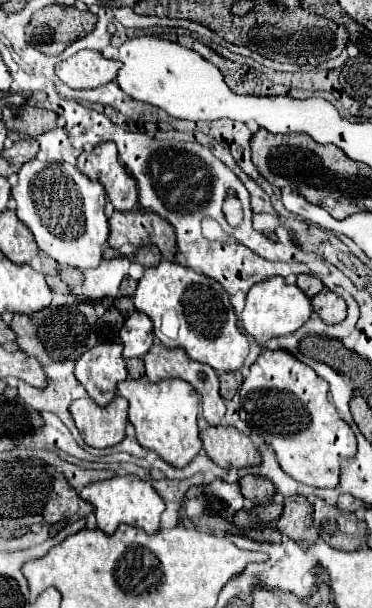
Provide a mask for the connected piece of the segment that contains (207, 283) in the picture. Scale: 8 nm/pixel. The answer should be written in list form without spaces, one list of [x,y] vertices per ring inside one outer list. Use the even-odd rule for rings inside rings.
[[[162,260],[160,266],[144,270],[134,294],[134,306],[154,322],[154,334],[164,346],[182,348],[194,362],[208,364],[216,372],[236,372],[242,368],[248,356],[248,340],[236,326],[236,316],[226,290],[218,290],[218,284],[212,278],[196,274],[176,262]],[[170,308],[174,308],[180,318],[180,332],[176,340],[170,340],[160,332],[160,318]]]

